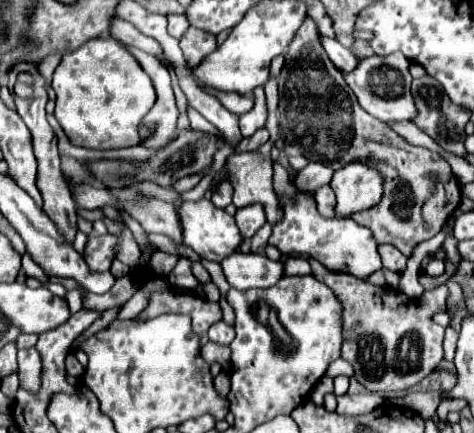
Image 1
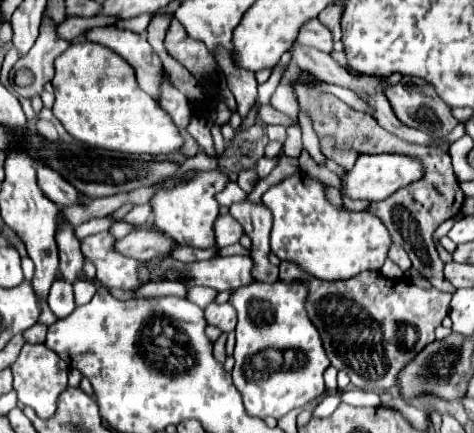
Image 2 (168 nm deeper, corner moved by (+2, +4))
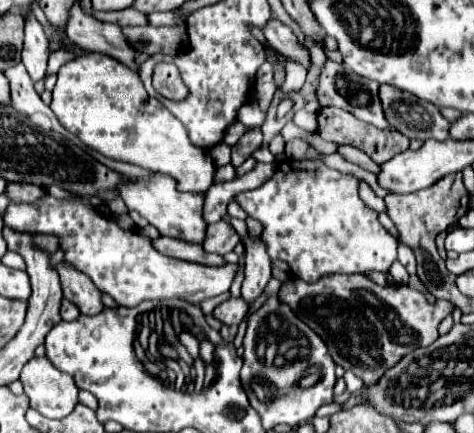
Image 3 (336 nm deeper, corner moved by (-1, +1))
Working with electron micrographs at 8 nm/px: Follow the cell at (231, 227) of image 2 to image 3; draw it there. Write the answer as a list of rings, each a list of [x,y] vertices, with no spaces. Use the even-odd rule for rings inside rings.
[[[215,222],[207,226],[207,234],[203,240],[203,248],[205,252],[215,252],[225,256],[227,252],[231,252],[239,242],[239,234],[233,230],[233,226],[229,222]]]

